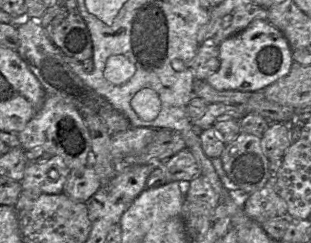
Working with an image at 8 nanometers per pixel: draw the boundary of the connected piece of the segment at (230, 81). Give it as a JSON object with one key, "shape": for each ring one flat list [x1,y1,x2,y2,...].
{"shape":[[263,19,253,20,245,29,222,41,218,48,219,67,205,80,218,91,261,91,286,76,294,63,286,38]]}

